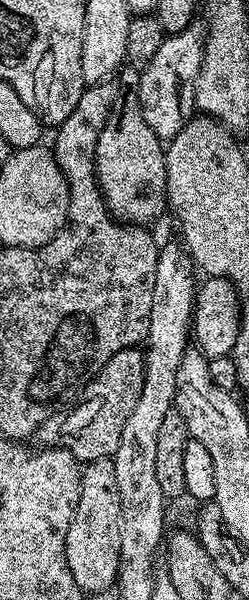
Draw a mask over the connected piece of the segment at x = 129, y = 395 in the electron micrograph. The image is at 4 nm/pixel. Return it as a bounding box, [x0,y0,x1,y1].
[39,348,144,463]

